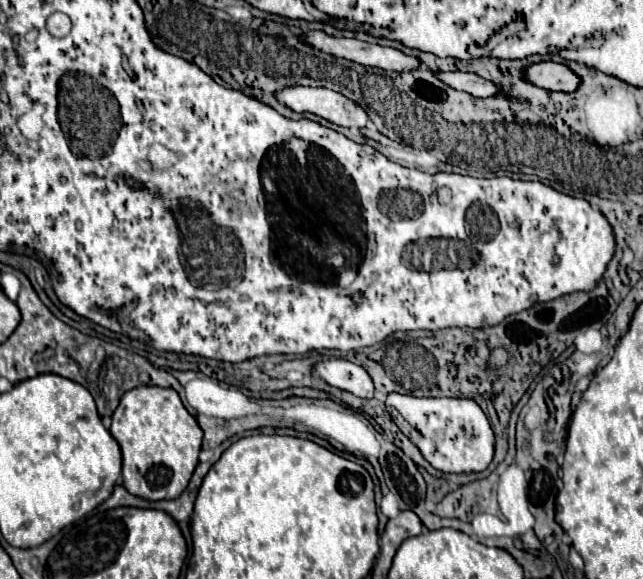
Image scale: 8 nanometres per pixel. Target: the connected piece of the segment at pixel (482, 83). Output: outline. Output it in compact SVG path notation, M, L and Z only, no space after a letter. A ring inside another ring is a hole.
M434 71L434 75L444 81L446 85L450 85L456 91L466 91L474 97L490 97L492 93L496 93L496 85L492 85L492 81L486 81L474 73L462 73L462 71Z

